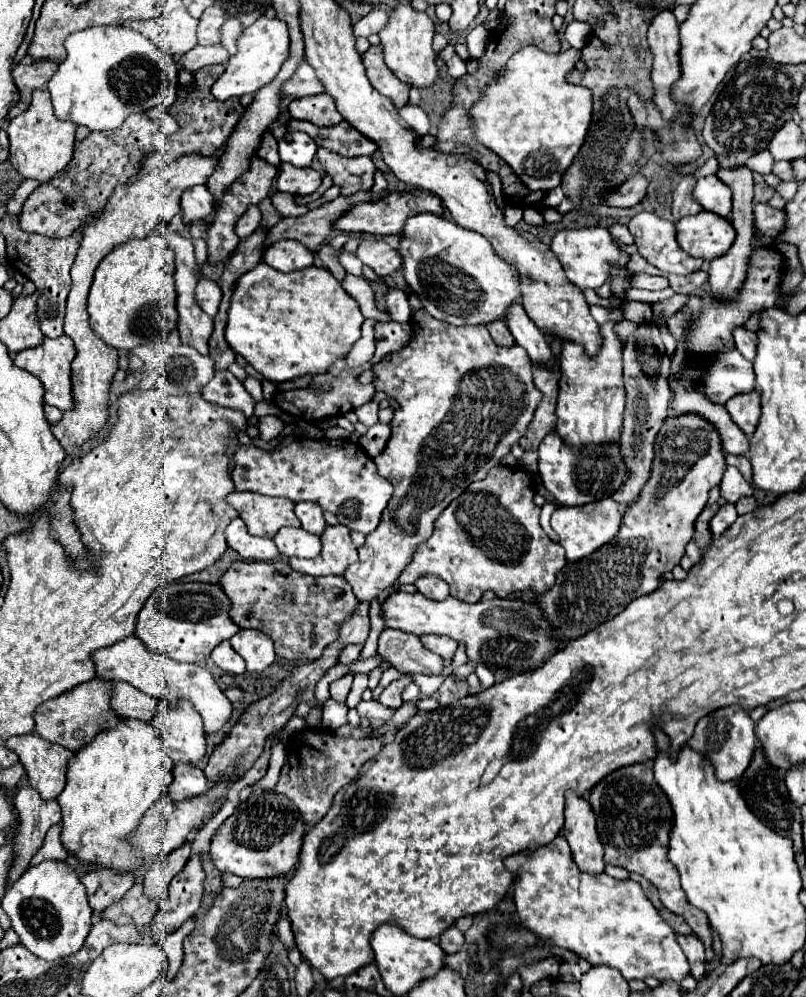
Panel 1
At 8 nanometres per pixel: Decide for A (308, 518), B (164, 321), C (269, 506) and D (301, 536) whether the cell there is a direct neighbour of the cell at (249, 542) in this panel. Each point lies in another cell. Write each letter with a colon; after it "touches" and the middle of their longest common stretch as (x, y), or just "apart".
A: apart
B: apart
C: touches (250, 532)
D: touches (277, 548)

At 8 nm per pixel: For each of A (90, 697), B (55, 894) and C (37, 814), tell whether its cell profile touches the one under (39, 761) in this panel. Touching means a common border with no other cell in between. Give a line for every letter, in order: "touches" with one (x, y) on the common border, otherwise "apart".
A: touches (54, 742)
B: apart
C: touches (38, 790)

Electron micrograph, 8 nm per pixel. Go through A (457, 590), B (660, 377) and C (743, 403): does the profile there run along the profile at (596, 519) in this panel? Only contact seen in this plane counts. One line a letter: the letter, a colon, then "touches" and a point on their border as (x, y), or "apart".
A: touches (564, 551)
B: touches (617, 502)
C: apart

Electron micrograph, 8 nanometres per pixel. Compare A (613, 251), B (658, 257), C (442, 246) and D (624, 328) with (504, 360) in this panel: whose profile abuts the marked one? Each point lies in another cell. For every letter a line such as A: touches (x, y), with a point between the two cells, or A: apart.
A: apart
B: apart
C: touches (450, 322)
D: apart

